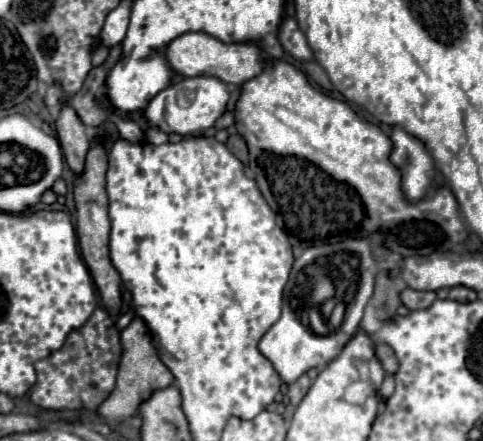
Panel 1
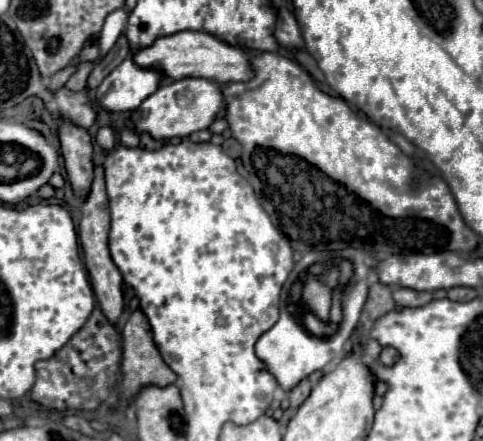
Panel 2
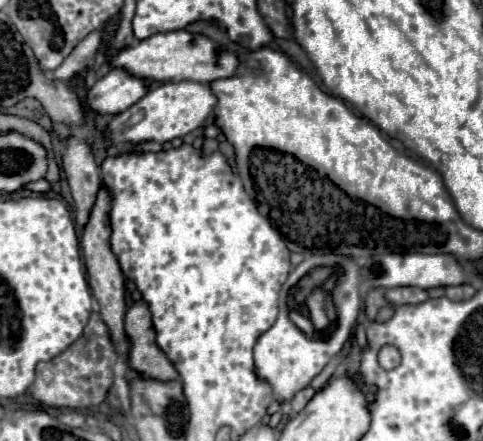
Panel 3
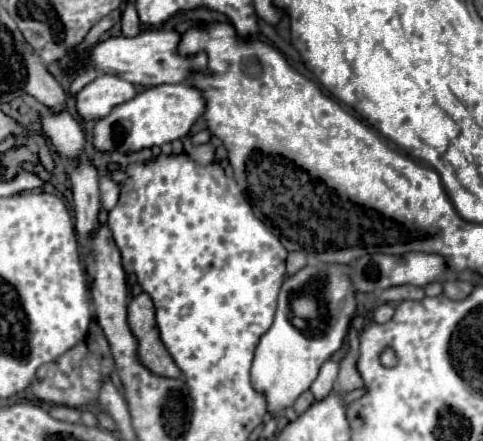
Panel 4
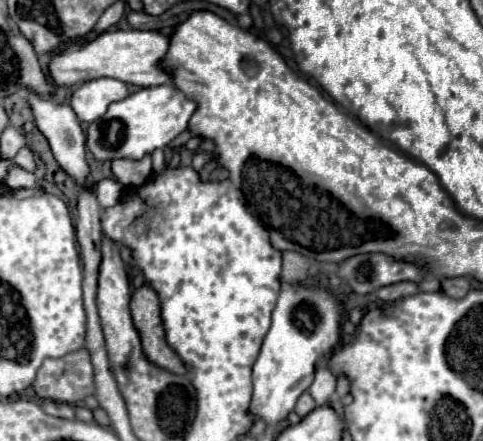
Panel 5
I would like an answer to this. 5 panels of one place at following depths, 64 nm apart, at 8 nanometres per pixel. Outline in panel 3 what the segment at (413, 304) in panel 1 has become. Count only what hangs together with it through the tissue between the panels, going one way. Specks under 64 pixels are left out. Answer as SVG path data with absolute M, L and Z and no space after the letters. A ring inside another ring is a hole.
M390 288L390 290L386 290L386 298L394 306L422 304L422 302L428 300L428 292L426 290L420 290L420 288Z

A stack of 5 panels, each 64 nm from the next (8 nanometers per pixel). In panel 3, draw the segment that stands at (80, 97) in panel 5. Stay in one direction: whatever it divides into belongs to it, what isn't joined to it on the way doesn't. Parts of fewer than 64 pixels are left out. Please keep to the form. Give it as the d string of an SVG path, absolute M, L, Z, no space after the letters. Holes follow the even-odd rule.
M114 68L92 86L86 104L100 114L120 114L136 104L148 90L148 78L138 78L124 68Z

